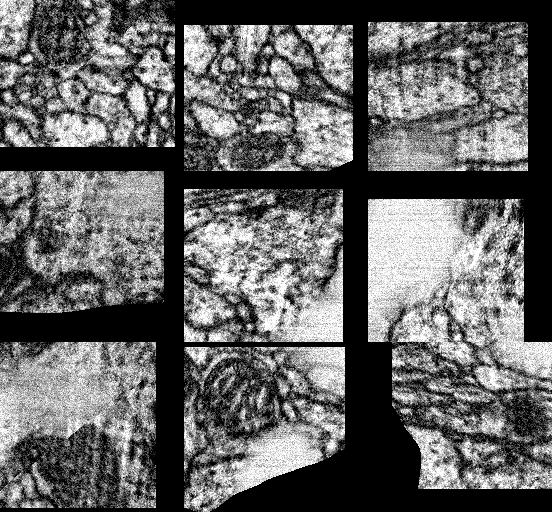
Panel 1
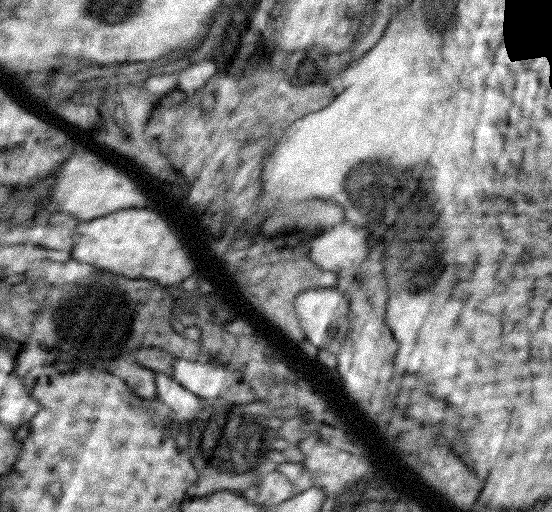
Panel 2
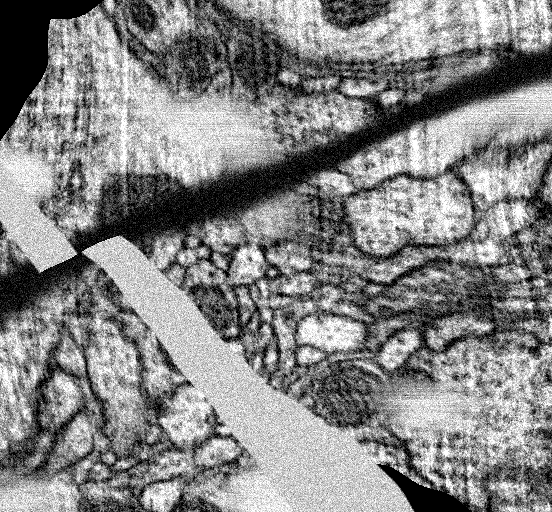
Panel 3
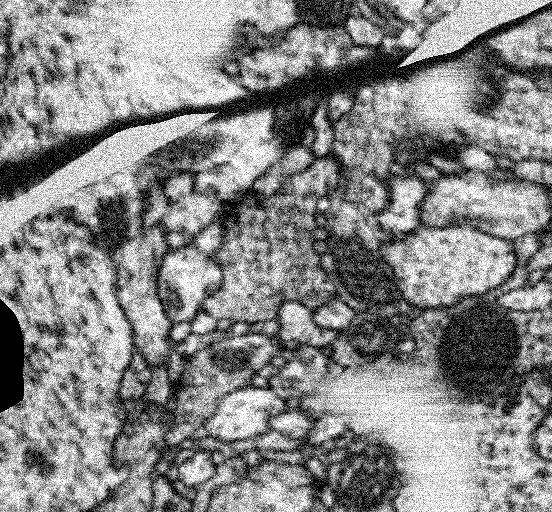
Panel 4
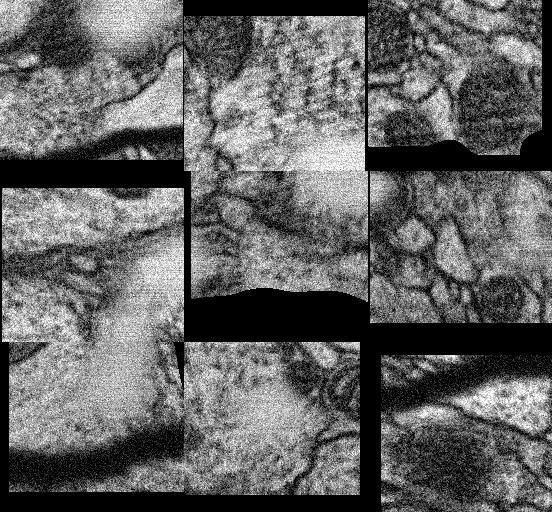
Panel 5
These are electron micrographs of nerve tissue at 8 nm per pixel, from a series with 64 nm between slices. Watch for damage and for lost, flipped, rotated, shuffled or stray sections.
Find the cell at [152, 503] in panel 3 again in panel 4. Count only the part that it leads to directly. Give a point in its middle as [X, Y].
[193, 473]

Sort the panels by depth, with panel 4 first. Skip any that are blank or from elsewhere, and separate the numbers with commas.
4, 2, 5, 1, 3

